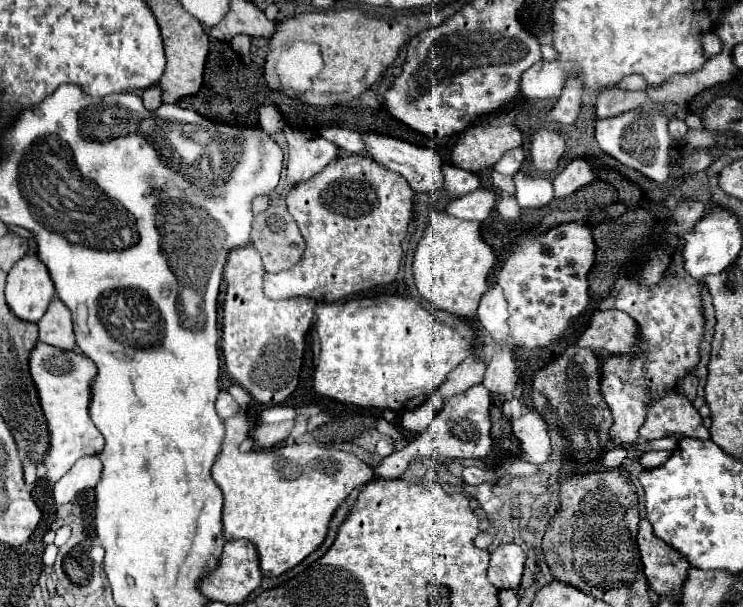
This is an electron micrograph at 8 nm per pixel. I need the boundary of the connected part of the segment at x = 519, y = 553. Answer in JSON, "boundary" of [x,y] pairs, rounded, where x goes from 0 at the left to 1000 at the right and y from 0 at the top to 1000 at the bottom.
{"boundary":[[[693,893],[672,896],[669,906],[661,909],[655,949],[661,962],[666,962],[672,972],[696,969],[701,959],[704,929],[707,929],[707,909],[701,906],[699,896]]]}

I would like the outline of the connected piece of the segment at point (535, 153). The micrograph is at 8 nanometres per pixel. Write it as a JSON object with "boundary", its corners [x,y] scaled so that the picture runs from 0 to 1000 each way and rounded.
{"boundary":[[[725,208],[715,221],[712,264],[728,283],[747,283],[760,254],[760,231],[744,211]]]}

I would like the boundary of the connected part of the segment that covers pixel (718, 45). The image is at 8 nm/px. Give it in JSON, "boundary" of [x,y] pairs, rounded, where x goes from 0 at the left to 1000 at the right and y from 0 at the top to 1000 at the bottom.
{"boundary":[[[952,53],[943,59],[946,79],[949,79],[949,89],[952,92],[962,92],[973,82],[973,69],[968,66],[968,59],[962,53]]]}

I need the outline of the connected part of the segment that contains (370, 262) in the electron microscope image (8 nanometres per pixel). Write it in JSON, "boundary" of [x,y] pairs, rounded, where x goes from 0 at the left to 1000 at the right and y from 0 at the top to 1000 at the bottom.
{"boundary":[[[462,257],[440,270],[421,293],[402,300],[386,316],[386,343],[400,366],[413,409],[408,428],[392,445],[376,451],[357,451],[357,484],[367,494],[384,494],[397,488],[421,491],[424,498],[451,498],[478,481],[497,478],[502,471],[526,468],[540,435],[540,395],[548,386],[556,343],[556,313],[548,297],[502,267],[494,257]]]}

